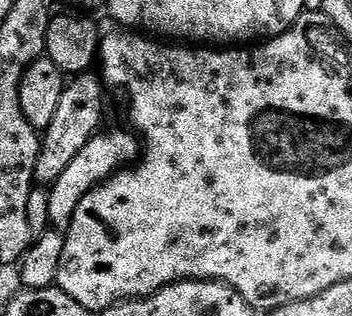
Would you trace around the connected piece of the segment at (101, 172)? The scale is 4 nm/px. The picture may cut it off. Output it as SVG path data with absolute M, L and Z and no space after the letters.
M99 132L97 137L93 137L81 149L80 155L76 155L76 159L72 159L72 164L64 171L64 175L60 175L60 179L56 179L56 183L49 186L48 215L50 224L55 230L69 229L80 199L84 199L84 195L88 195L90 189L108 180L109 177L113 177L119 169L139 160L140 141L133 132L130 132L131 134L106 132Z

